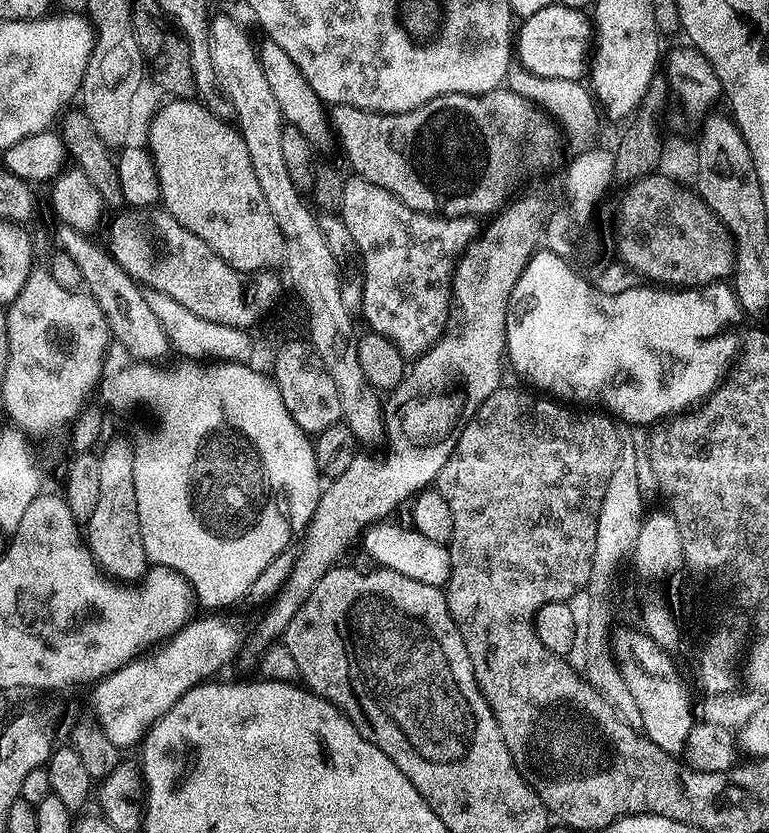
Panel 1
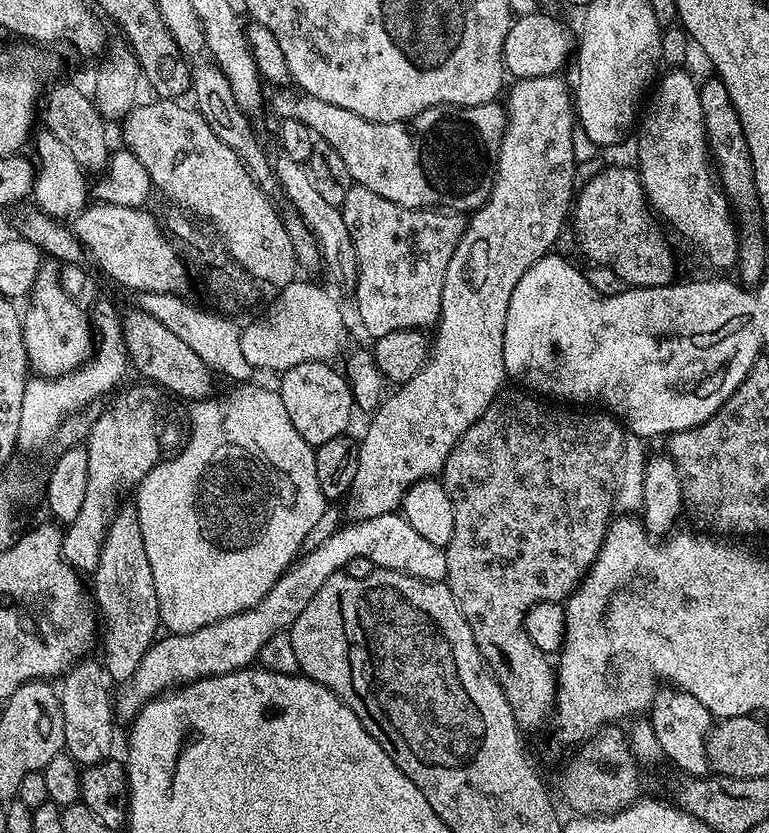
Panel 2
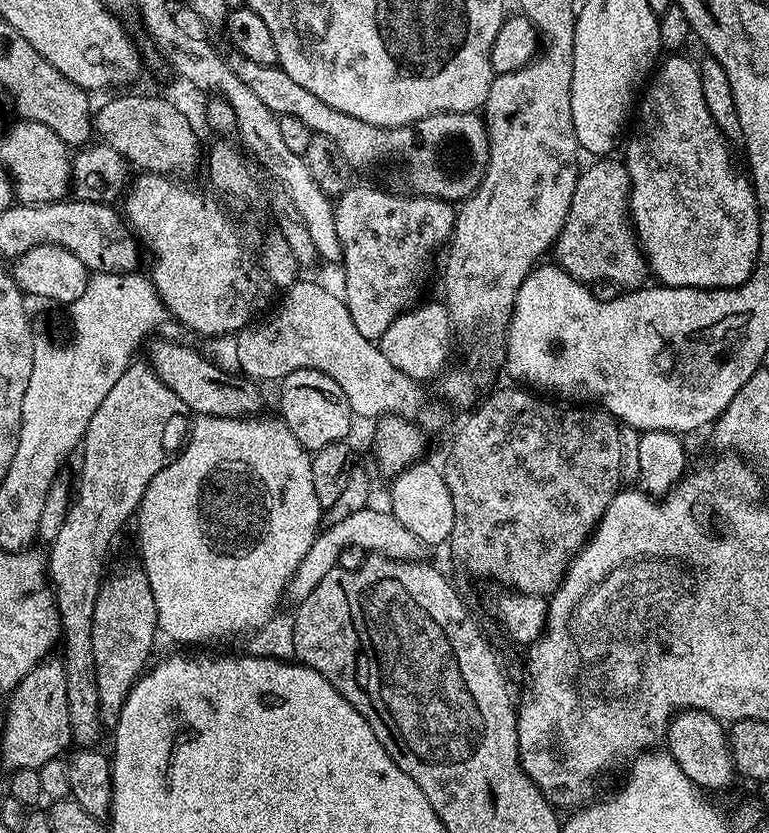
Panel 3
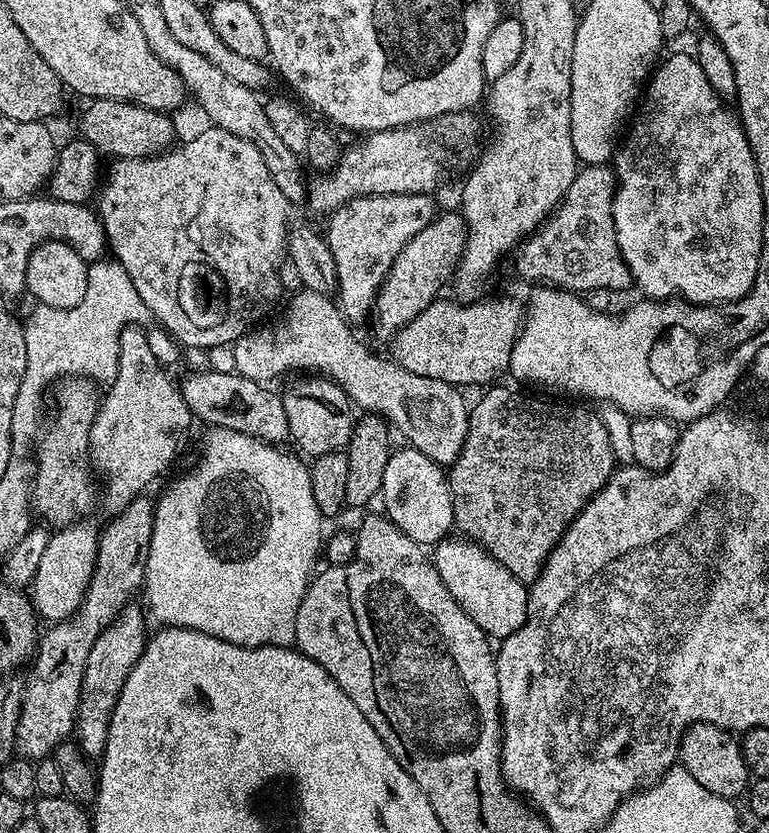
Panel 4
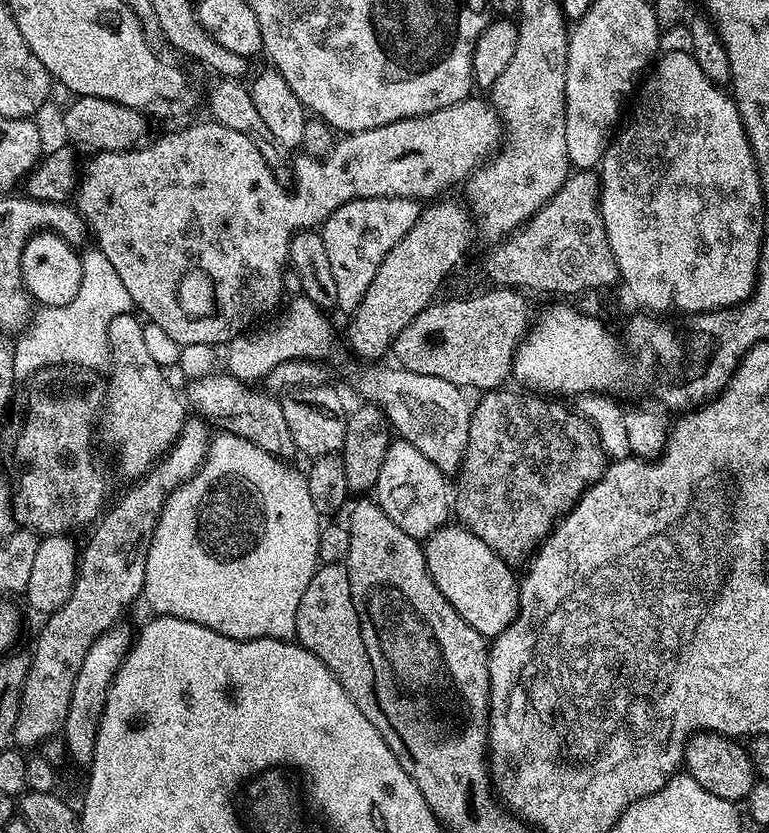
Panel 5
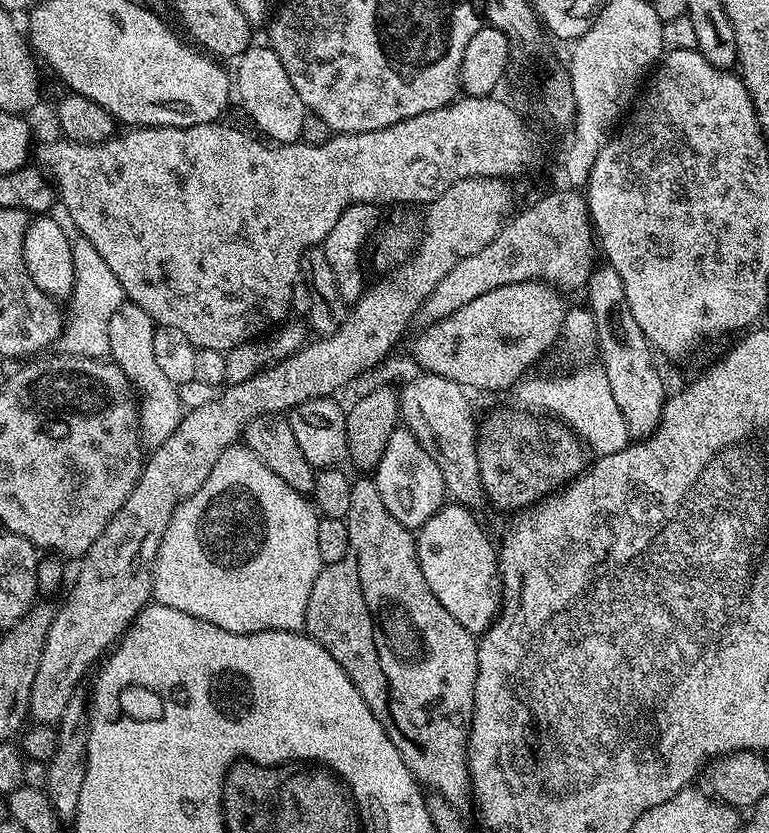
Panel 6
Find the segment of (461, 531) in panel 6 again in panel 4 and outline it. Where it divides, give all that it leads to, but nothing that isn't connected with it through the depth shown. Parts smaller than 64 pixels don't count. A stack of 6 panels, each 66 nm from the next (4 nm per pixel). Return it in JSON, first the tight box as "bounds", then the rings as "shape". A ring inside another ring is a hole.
{"bounds":[434,538,528,642],"shape":[[[445,538],[435,545],[434,563],[446,590],[466,610],[466,614],[489,637],[503,642],[510,634],[517,632],[528,617],[528,588],[525,581],[518,579],[506,566],[486,561],[484,549],[467,538]]]}

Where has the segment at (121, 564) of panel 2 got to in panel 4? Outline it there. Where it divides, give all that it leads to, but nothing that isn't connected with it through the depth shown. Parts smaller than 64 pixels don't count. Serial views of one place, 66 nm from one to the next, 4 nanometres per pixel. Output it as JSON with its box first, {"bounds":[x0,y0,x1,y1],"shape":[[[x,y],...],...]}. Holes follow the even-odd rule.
{"bounds":[74,602,146,758],"shape":[[[129,602],[110,622],[110,626],[106,626],[102,630],[102,634],[98,634],[94,646],[90,646],[90,658],[88,659],[86,670],[82,674],[80,701],[76,707],[76,722],[74,725],[74,742],[84,751],[84,755],[89,758],[103,757],[106,750],[106,738],[110,730],[110,718],[114,714],[114,706],[118,702],[118,694],[122,694],[122,686],[126,682],[130,670],[134,670],[138,658],[144,652],[146,643],[144,616],[146,620],[146,612],[141,605],[140,608],[136,605],[136,602]]]}

